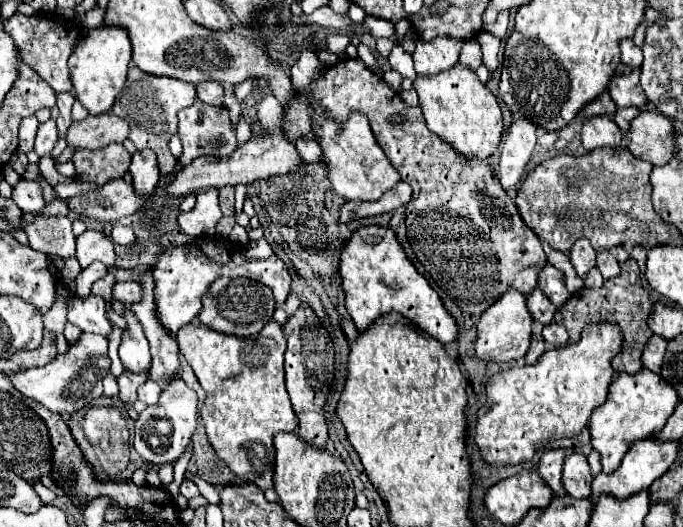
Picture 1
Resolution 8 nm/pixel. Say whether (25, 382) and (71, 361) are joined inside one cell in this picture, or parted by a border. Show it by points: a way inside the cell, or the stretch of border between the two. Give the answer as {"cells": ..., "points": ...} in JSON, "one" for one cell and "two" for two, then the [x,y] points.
{"cells":"one","points":[[48,383]]}

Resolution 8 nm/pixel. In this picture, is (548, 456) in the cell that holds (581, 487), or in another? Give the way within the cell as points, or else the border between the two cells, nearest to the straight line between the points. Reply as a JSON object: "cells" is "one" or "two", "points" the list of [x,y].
{"cells":"two","points":[[566,494],[565,488],[562,484],[562,470],[564,460],[566,459],[568,453]]}

